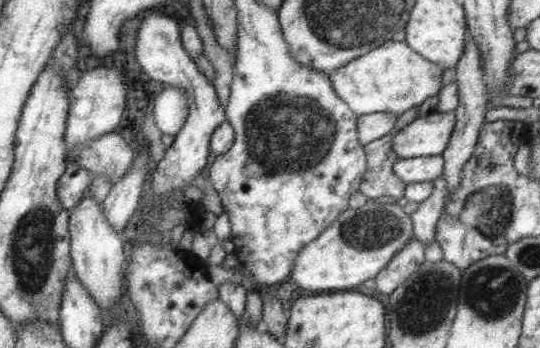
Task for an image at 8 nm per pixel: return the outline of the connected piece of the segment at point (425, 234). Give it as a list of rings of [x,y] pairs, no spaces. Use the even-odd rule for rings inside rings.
[[[442,175],[431,180],[432,194],[429,194],[411,215],[414,237],[427,248],[436,238],[436,223],[442,214],[447,194],[447,180]]]

